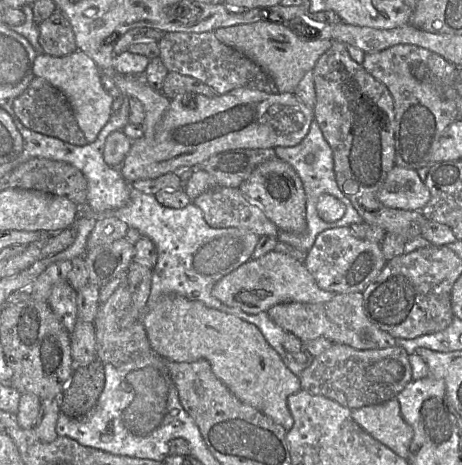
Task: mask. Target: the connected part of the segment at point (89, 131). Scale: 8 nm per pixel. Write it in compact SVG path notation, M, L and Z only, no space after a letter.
M81 50L63 57L38 54L33 63L33 74L44 78L66 95L80 130L87 142L93 143L112 115L112 97L105 91L101 72L92 58Z

